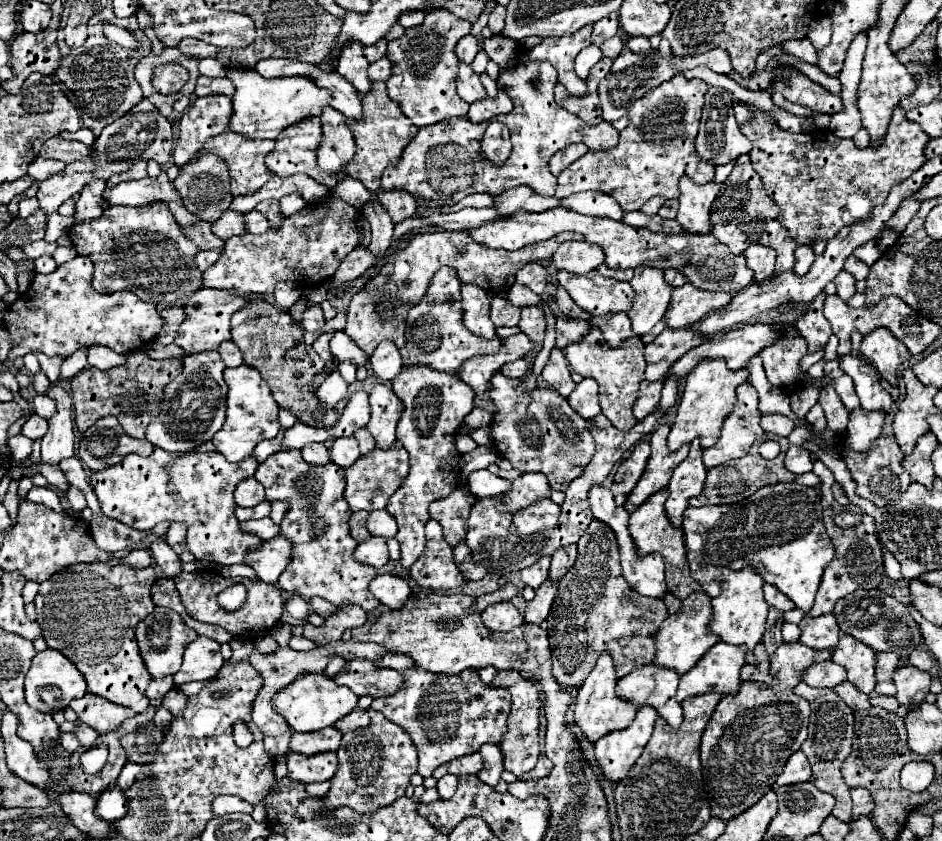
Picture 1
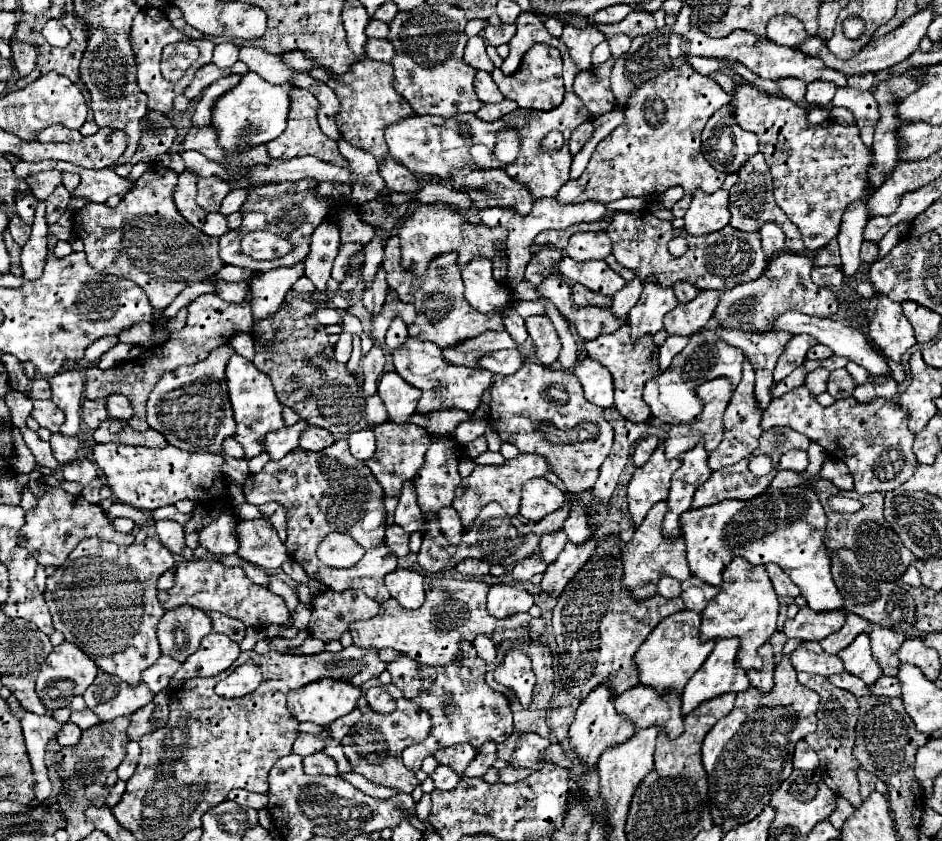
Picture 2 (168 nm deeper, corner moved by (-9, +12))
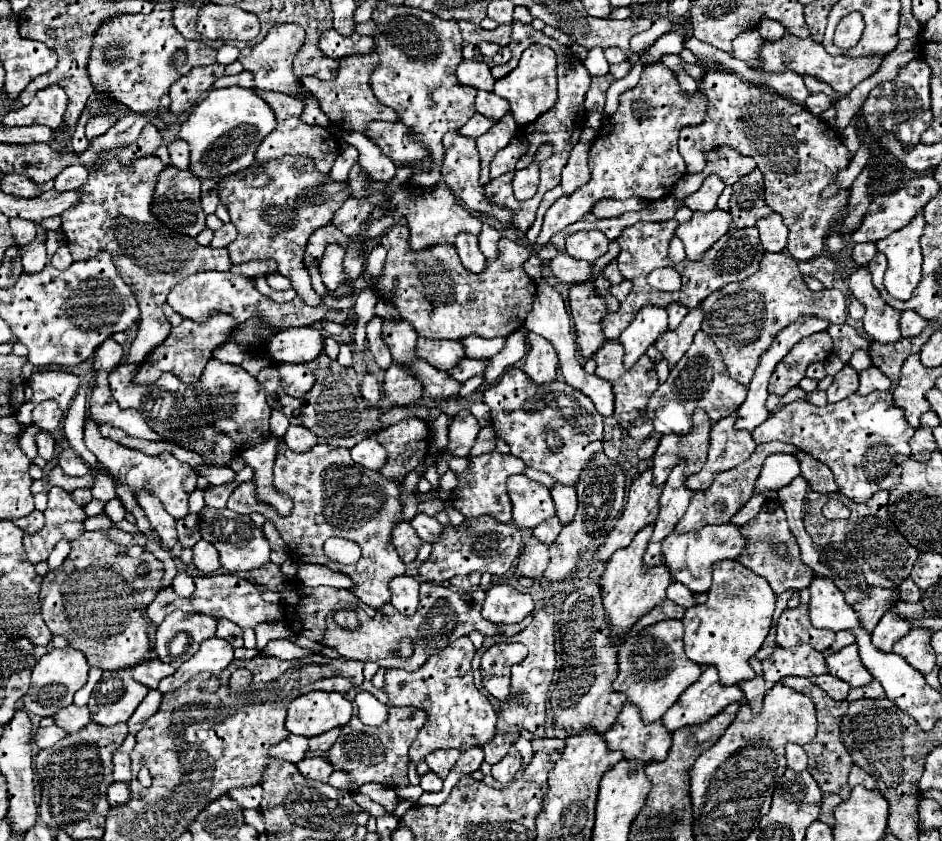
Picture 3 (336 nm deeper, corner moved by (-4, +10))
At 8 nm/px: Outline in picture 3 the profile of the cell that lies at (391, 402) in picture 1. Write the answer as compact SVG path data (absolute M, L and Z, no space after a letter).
M392 364L386 370L384 378L384 396L392 406L408 406L422 396L422 386L414 376L406 374L398 364Z

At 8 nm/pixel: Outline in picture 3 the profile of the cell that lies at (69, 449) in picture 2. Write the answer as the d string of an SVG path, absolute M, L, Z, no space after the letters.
M40 432L36 436L36 444L38 444L38 454L44 460L52 460L54 458L54 438L50 432Z

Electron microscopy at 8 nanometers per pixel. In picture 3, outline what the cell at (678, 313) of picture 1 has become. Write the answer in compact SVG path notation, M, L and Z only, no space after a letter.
M700 306L692 308L686 318L680 322L680 326L676 330L666 330L664 334L660 334L656 348L662 352L662 356L670 362L670 368L684 356L684 352L688 350L694 334L700 330L704 318L704 310Z

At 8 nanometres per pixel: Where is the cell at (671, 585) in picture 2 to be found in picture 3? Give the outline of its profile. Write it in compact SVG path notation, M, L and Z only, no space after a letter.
M672 582L672 584L668 586L666 594L668 594L668 600L672 600L672 602L680 604L682 608L690 608L690 606L694 606L694 604L696 604L696 602L694 602L694 598L692 598L692 592L690 592L686 586L678 584L678 582Z

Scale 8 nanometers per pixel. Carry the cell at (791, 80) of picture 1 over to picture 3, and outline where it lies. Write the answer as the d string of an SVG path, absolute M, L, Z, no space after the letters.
M820 92L820 94L810 94L804 104L806 104L806 108L808 108L814 116L818 116L820 112L824 112L824 110L832 104L832 98L828 98L828 96L822 94L822 92Z

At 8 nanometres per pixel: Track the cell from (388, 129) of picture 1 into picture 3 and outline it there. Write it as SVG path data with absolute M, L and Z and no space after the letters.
M376 52L368 54L368 56L342 58L338 76L334 80L318 80L318 78L310 78L310 76L304 76L300 80L306 86L306 90L310 90L318 98L320 108L326 110L326 116L332 122L336 122L344 132L362 132L364 134L366 126L374 120L398 120L398 112L394 112L394 108L390 108L390 106L384 106L372 92L370 76L372 76L374 68L378 68Z

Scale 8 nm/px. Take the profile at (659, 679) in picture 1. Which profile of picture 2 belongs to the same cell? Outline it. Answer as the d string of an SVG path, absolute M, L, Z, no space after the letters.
M639 684L615 698L615 710L627 716L637 730L655 726L671 740L683 734L683 714L679 696L659 696L657 690Z

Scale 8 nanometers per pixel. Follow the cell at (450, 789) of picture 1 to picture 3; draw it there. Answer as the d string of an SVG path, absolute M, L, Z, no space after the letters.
M426 772L426 774L422 776L420 786L422 786L426 792L440 792L440 790L442 790L442 778L438 778L438 774L434 774L434 772Z

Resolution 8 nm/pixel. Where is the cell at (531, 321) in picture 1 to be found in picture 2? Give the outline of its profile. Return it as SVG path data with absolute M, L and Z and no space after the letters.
M529 316L525 318L525 326L529 336L535 342L535 354L539 362L547 368L551 368L553 362L557 362L561 352L561 340L547 316Z

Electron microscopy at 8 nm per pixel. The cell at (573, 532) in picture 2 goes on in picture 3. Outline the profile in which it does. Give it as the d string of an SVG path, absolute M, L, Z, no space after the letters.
M556 482L550 492L554 498L556 516L564 526L568 526L576 514L576 490L572 486L562 486Z

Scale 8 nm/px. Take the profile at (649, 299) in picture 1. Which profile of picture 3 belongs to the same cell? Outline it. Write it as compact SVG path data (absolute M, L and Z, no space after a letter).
M642 306L632 324L618 338L624 346L624 366L630 368L666 328L668 314L662 306Z

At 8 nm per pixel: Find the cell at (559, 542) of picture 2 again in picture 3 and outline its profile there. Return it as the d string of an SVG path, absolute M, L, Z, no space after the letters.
M550 518L534 528L534 538L538 538L542 544L550 546L556 540L556 536L560 534L560 530L562 530L562 524L558 522L558 518Z

